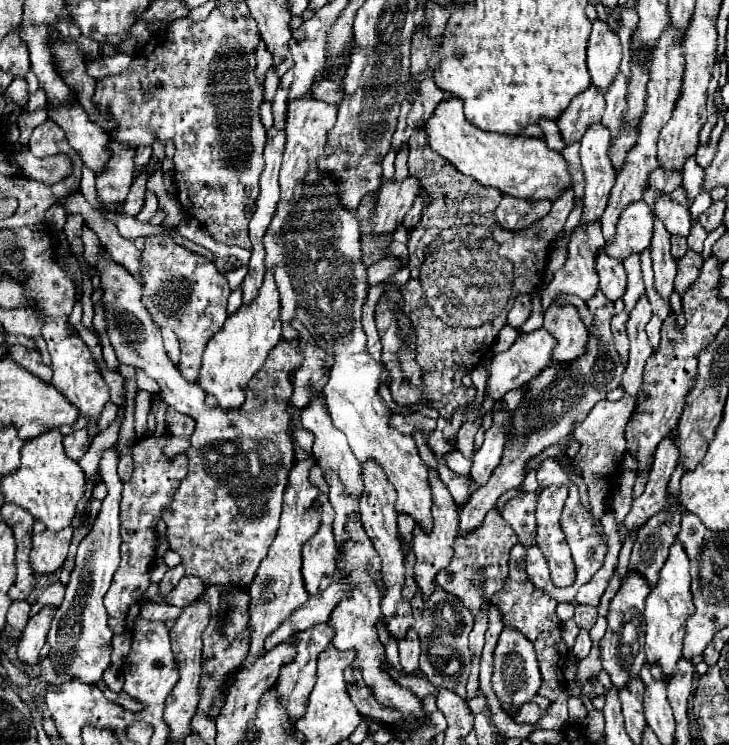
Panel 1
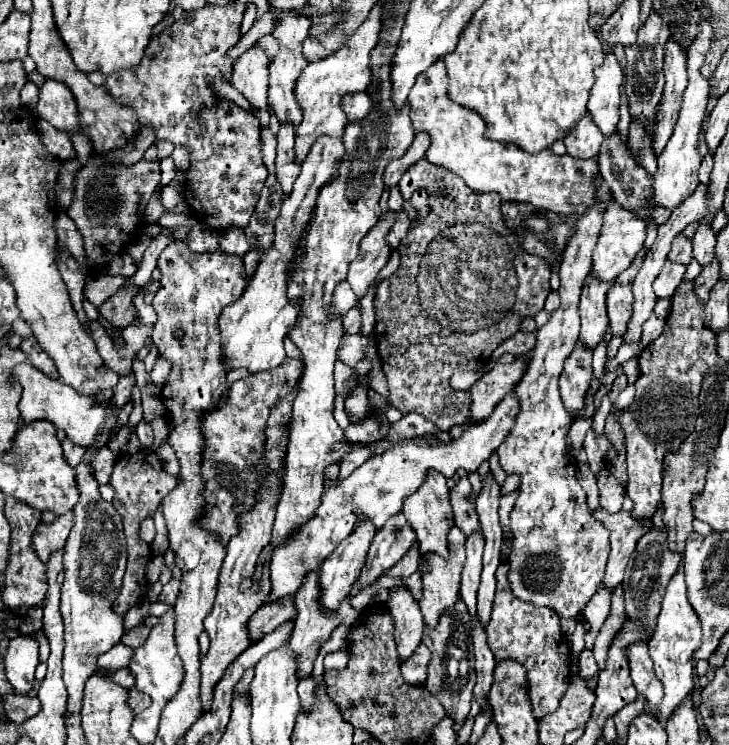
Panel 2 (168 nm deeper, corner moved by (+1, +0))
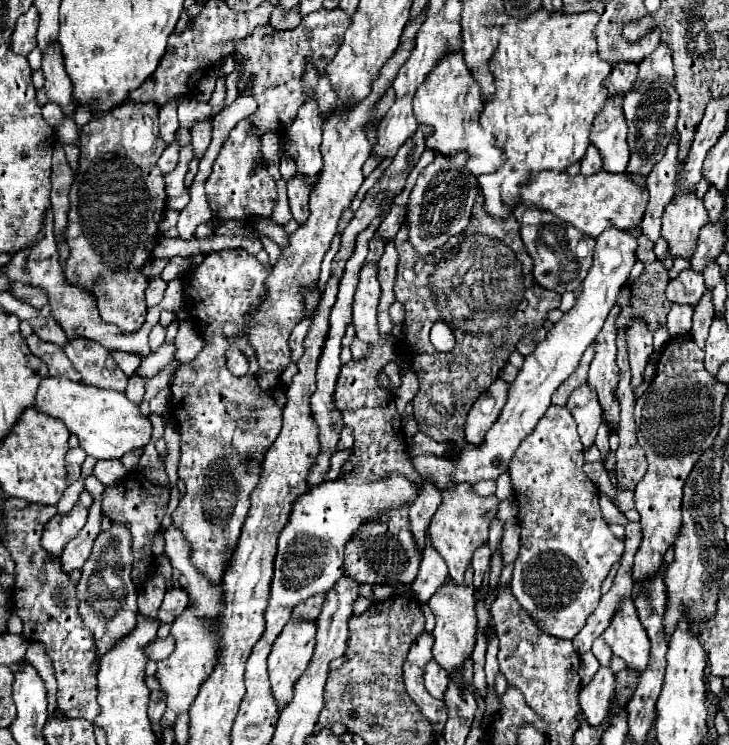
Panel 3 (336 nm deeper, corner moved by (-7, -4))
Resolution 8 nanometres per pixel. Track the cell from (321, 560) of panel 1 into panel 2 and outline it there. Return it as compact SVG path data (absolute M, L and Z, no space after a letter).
M312 570L312 572L306 574L306 578L302 580L302 586L298 588L298 594L294 594L294 606L296 606L298 614L296 614L296 626L294 626L294 632L292 632L292 636L290 636L288 646L290 646L290 650L292 650L294 656L296 656L296 674L298 674L298 676L310 676L320 646L332 636L332 632L334 632L340 624L354 626L354 622L358 620L358 611L351 606L348 600L344 600L337 611L326 610L326 608L320 604L318 570Z

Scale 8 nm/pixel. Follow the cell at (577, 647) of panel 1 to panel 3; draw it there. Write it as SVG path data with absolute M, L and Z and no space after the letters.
M600 668L594 680L582 688L578 700L580 708L590 726L600 726L610 712L610 696L614 694L614 672L610 668Z

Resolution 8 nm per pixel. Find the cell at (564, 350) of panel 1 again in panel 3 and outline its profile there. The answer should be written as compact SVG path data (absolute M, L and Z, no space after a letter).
M584 384L572 392L566 408L578 424L578 434L584 448L590 448L594 444L596 430L602 422L602 408L598 406L596 394L588 388L588 384Z

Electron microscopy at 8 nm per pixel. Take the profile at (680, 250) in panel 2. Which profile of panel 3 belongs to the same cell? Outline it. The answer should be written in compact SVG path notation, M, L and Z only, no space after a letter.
M692 268L682 270L678 278L672 280L666 288L666 296L672 304L688 304L688 306L696 306L704 292L706 292L704 278Z

